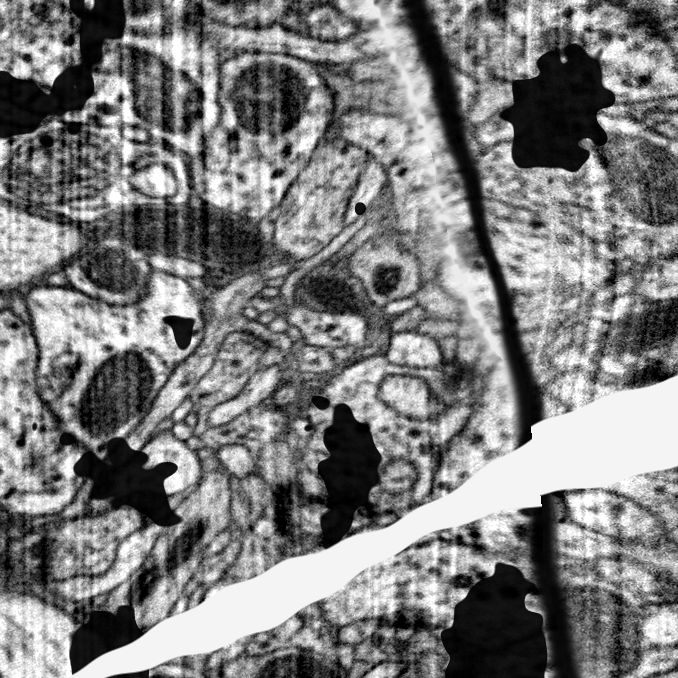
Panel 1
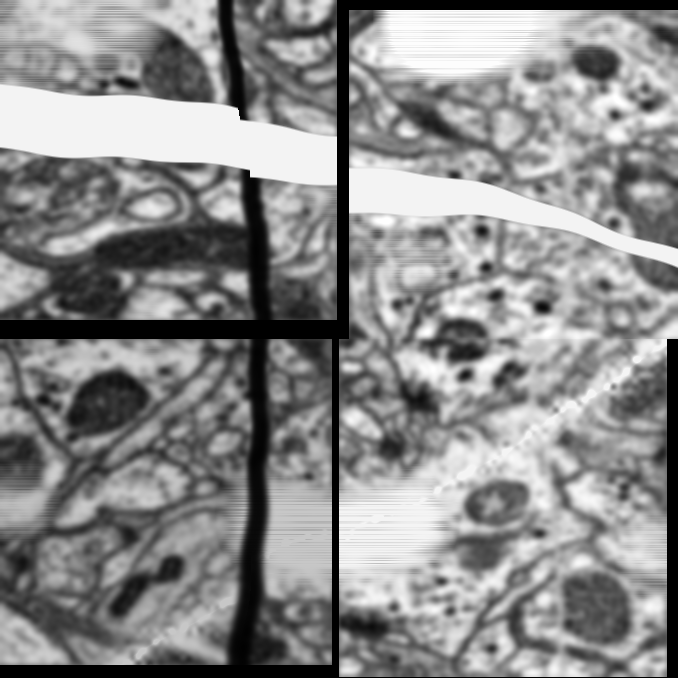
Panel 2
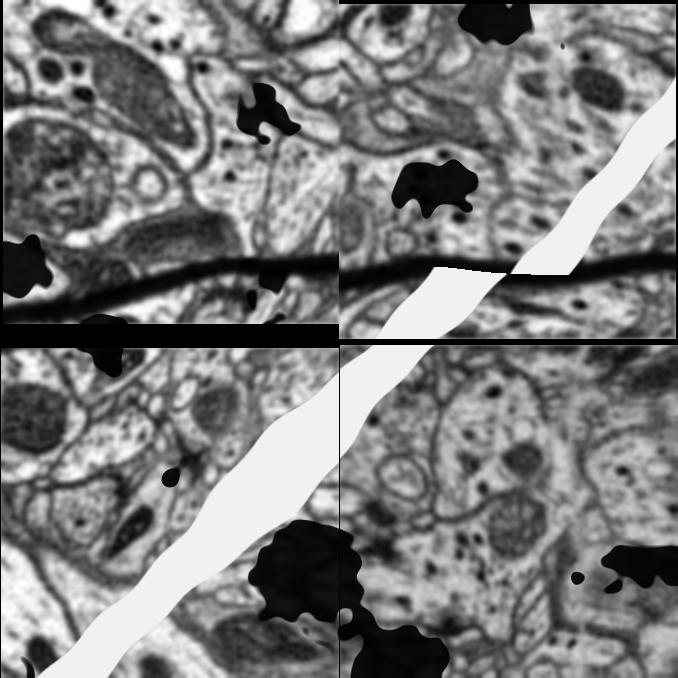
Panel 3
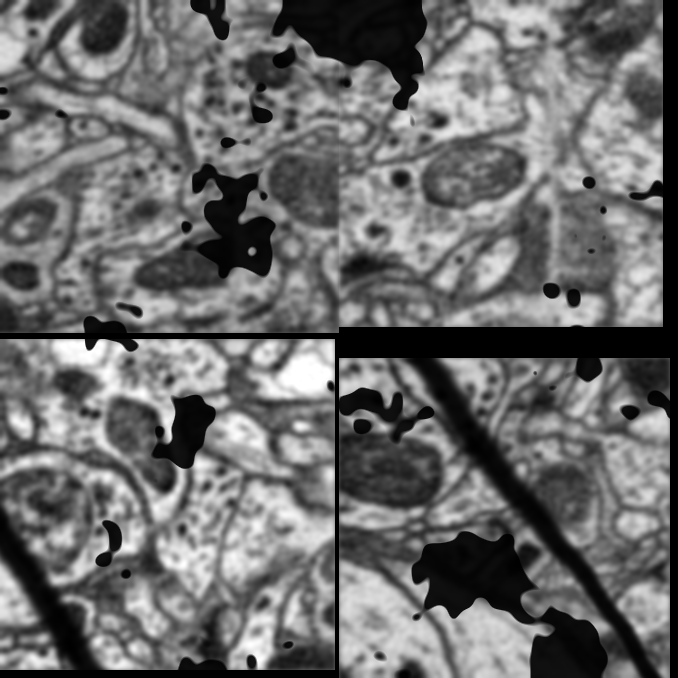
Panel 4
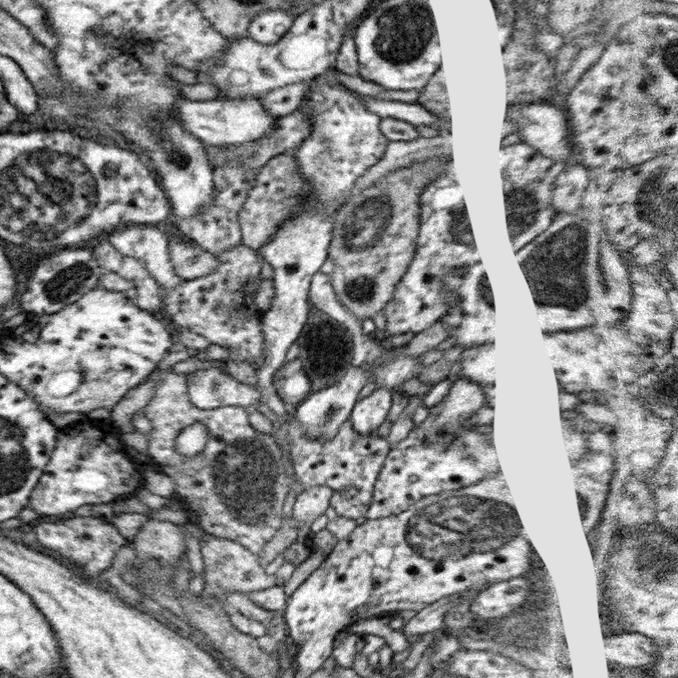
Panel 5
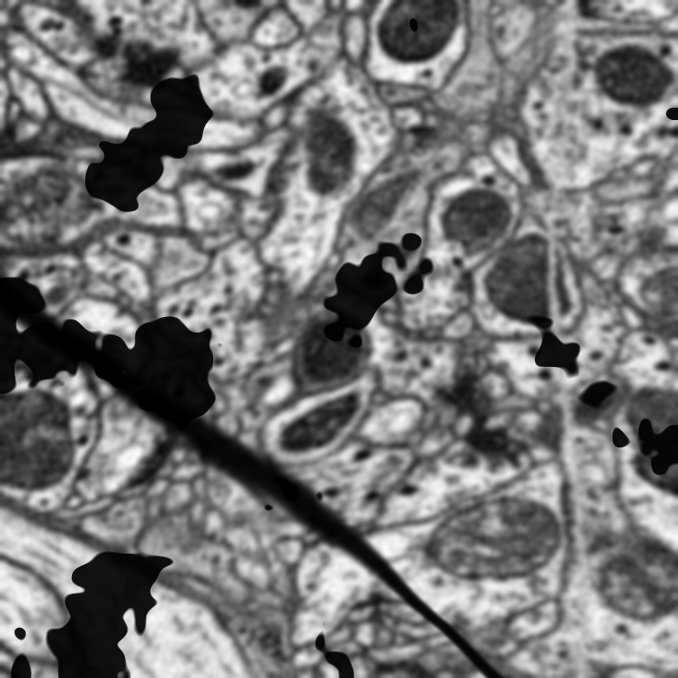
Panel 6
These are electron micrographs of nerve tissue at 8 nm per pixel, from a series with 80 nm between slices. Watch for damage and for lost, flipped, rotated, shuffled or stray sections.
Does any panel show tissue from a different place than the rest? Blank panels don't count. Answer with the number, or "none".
none

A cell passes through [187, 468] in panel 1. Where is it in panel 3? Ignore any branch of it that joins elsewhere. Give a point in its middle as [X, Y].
[127, 433]

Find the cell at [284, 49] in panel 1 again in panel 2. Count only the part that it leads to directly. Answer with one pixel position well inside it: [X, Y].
[303, 51]

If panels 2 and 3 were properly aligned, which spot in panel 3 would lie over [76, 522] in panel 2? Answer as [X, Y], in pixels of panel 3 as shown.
[83, 473]

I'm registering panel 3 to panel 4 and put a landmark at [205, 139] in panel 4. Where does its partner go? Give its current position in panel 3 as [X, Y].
[531, 159]

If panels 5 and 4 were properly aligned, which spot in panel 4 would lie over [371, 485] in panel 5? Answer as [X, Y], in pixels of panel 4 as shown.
[379, 123]

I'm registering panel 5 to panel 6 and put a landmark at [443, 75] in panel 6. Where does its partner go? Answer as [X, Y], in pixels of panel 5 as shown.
[427, 82]

